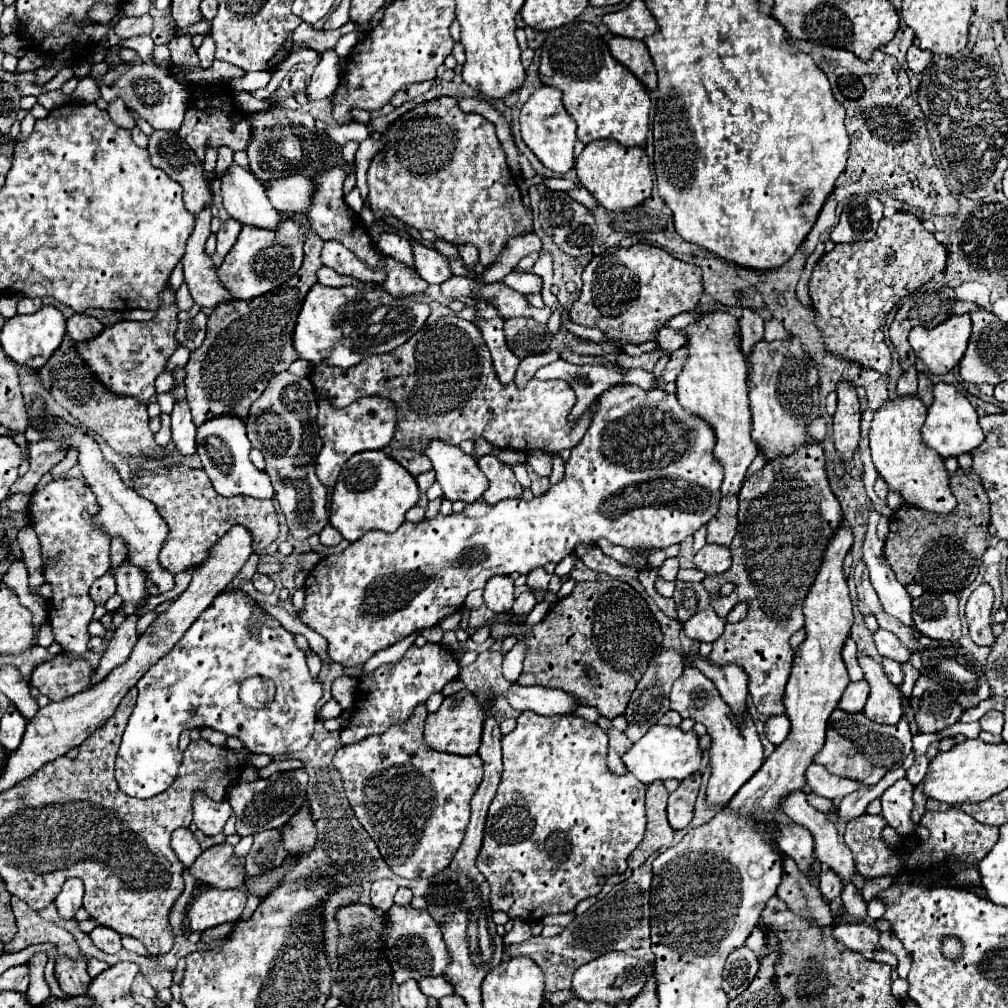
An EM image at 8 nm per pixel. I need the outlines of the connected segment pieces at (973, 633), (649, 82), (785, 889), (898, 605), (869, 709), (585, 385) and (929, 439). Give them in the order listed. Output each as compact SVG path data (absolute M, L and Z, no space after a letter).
M981 584L969 598L965 616L969 622L969 636L977 646L993 646L995 644L995 634L991 634L991 616L993 608L993 590L987 584Z
M615 36L609 42L609 50L611 50L613 58L619 60L623 66L627 66L649 90L657 88L655 66L653 66L653 60L651 60L649 50L643 40Z
M783 852L781 856L783 856L783 880L777 888L777 896L785 900L791 912L799 916L811 916L819 926L833 924L833 914L825 904L817 888L817 882L807 880L789 856L785 856Z
M871 510L869 518L867 518L867 538L863 544L863 560L867 564L867 570L871 572L871 584L877 590L885 612L895 616L905 626L915 628L915 624L911 620L913 598L907 594L905 586L901 582L897 582L891 566L887 564L887 560L883 556L883 542L875 534L879 518L881 518L881 514L877 510Z
M859 652L857 660L865 672L865 680L871 686L863 714L877 724L897 724L903 714L899 688L889 682L881 664L877 664L871 656Z
M557 360L557 362L553 362L553 364L547 364L547 366L539 368L535 376L537 376L539 380L557 379L565 380L565 382L571 384L571 388L573 388L575 394L577 394L577 402L571 409L571 416L569 416L571 420L579 418L579 416L589 408L589 404L601 396L599 392L605 392L605 390L611 388L611 384L635 384L635 386L639 386L639 388L643 388L643 390L655 388L655 376L653 376L651 372L641 370L641 368L621 368L621 366L605 366L605 364L591 364L591 366L583 364L583 366L575 366L575 364L569 364L569 362L565 362L565 360Z
M943 382L935 384L935 400L933 400L931 408L927 410L927 420L921 428L921 436L923 436L925 444L929 448L933 448L937 454L941 454L943 458L971 452L985 440L985 434L979 426L979 416L977 416L975 408L971 406L971 402L955 386L949 386Z

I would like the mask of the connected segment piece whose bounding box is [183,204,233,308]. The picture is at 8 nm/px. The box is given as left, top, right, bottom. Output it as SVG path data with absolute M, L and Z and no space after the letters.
M207 204L207 208L197 214L197 224L187 240L187 250L183 256L185 284L201 308L215 308L219 304L233 302L231 292L227 292L227 288L219 282L211 256L205 254L205 242L211 234L211 206L213 204Z

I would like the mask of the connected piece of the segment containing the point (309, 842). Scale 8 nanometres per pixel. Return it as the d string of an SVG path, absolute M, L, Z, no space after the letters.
M309 806L301 808L285 826L283 826L283 842L285 848L295 854L303 856L315 844L315 822L311 818Z

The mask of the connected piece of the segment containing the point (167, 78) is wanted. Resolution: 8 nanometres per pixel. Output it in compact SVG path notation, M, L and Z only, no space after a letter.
M133 64L125 74L121 74L111 86L107 86L103 80L95 80L101 98L105 102L111 102L115 98L121 98L127 108L135 110L143 120L147 120L155 130L179 130L185 110L191 104L191 92L185 84L177 82L173 72L169 68L153 66L153 64Z

